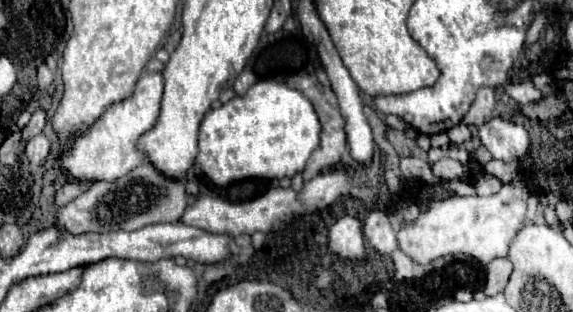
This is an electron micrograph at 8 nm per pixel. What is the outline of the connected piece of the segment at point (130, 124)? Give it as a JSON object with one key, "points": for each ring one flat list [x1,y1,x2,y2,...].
{"points":[[144,72,136,84,136,92,132,98,126,98,118,104,112,104,104,116,90,128,90,132,74,142,74,148,62,158,62,166,76,178,76,180,116,180,136,168,138,164,146,162,146,154,138,152,136,142,138,138,148,132,158,116,160,116,160,102,164,92,164,78,162,72]]}

